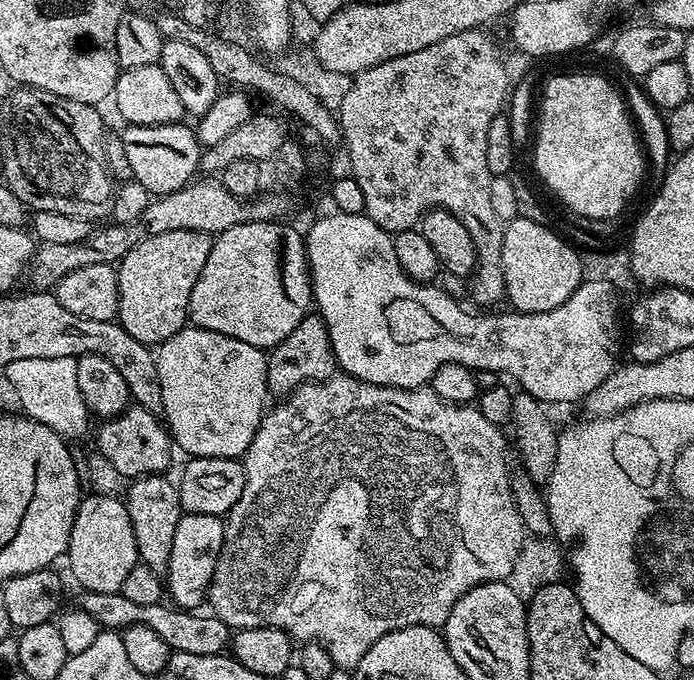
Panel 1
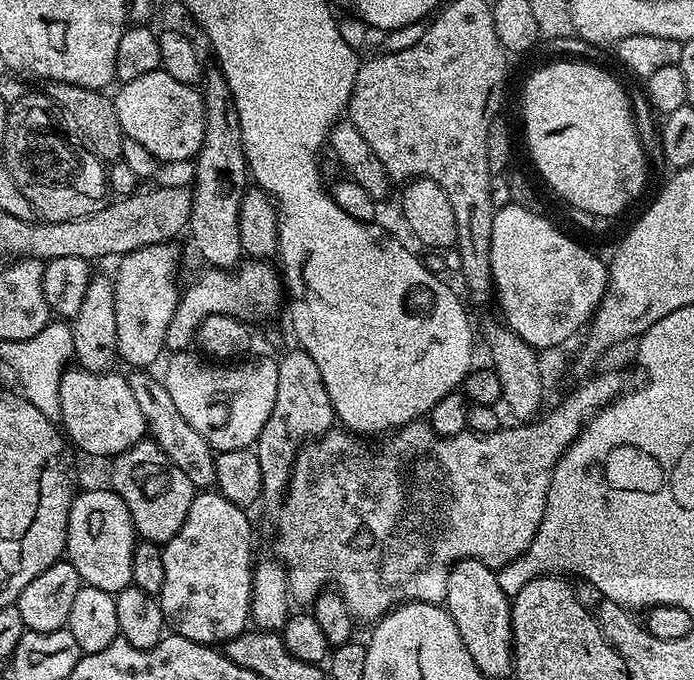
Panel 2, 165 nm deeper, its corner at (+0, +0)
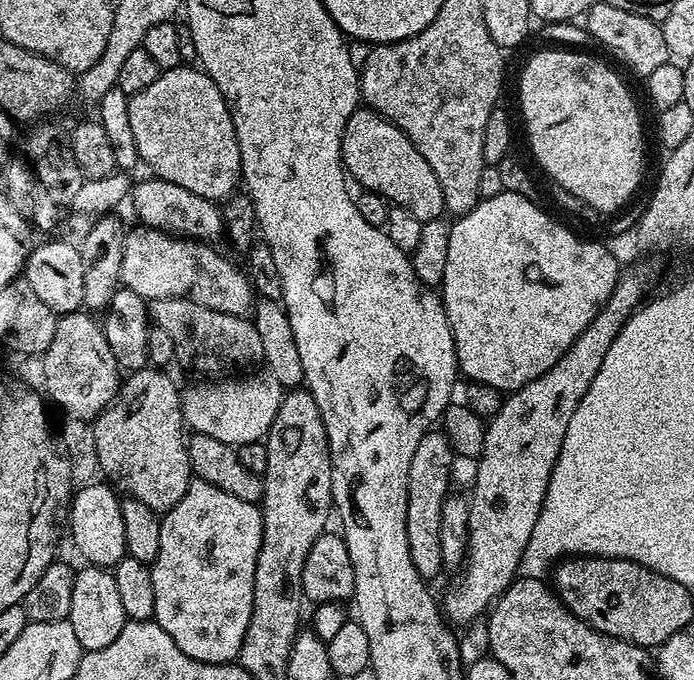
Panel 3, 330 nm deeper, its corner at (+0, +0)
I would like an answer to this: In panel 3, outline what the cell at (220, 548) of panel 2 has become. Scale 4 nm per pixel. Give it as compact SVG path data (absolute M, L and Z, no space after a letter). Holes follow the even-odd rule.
M193 479L186 494L160 521L162 546L158 546L158 558L150 565L154 578L154 620L174 638L178 650L198 662L227 664L240 655L242 638L246 638L246 626L250 626L250 614L254 602L254 574L264 541L264 514L257 505L242 502L210 482Z

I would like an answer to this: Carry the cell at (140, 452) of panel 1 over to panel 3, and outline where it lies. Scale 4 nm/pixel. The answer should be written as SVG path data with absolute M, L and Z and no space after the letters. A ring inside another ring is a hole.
M84 310L63 313L56 321L54 338L42 354L42 361L43 391L52 395L65 417L92 422L115 400L122 383L122 369L114 354L110 354L110 342L106 342L101 323L90 316L93 315Z

